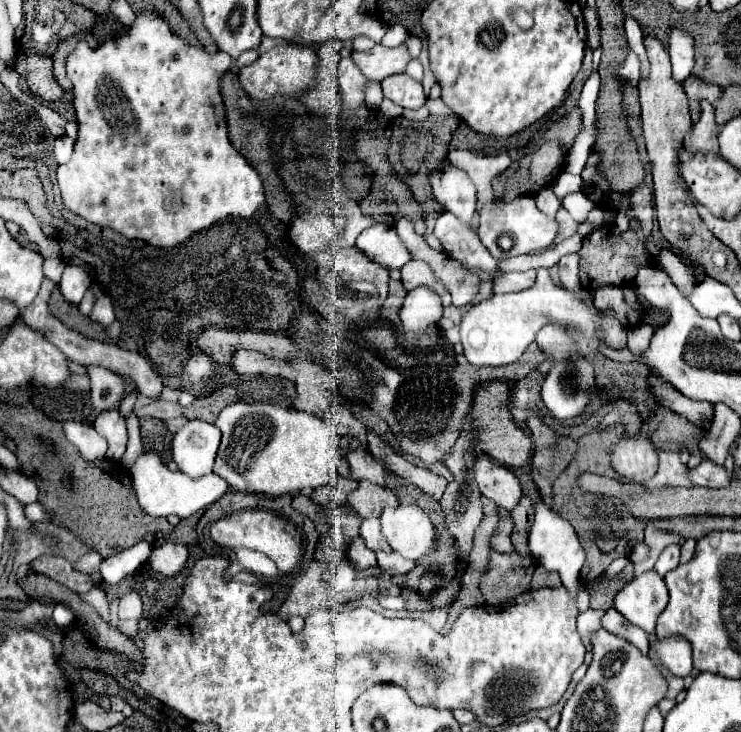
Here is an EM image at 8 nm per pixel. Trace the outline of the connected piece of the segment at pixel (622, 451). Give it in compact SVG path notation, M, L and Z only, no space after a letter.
M622 435L614 447L612 465L622 477L630 479L630 483L644 485L658 469L658 449L648 437Z

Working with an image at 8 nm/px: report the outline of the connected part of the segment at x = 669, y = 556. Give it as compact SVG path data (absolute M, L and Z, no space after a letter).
M670 545L662 551L662 555L658 557L654 569L664 577L668 571L678 567L678 559L680 559L680 545Z

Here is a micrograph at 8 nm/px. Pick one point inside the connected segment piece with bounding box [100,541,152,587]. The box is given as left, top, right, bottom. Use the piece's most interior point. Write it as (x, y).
(115, 568)

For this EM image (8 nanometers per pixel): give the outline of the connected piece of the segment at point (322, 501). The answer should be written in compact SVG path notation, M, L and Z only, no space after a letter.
M330 484L328 485L322 485L322 487L319 487L315 489L310 496L310 498L317 504L324 506L328 502L331 501L330 498L330 492L333 490L334 487L332 487Z

